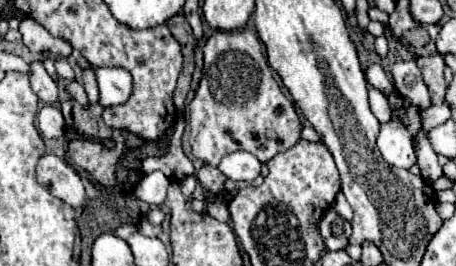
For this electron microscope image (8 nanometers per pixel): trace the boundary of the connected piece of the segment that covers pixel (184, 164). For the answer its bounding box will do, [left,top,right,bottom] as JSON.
[142,118,194,182]

